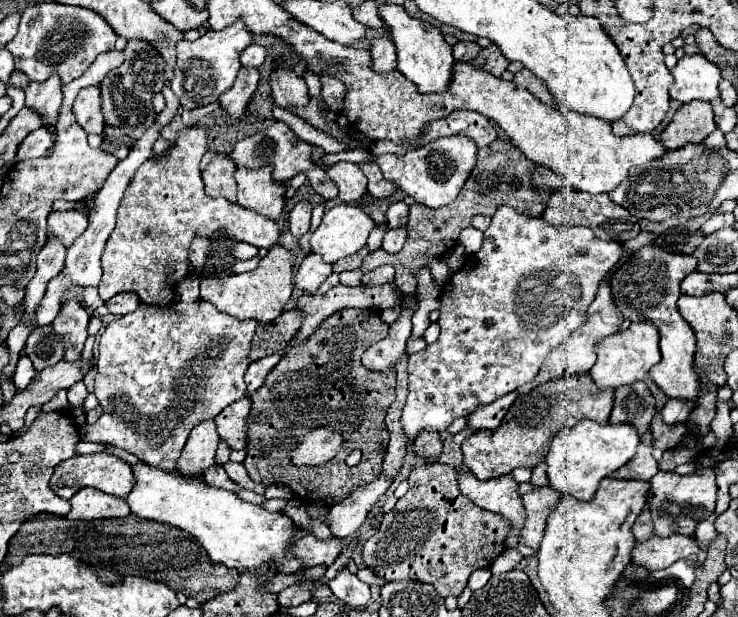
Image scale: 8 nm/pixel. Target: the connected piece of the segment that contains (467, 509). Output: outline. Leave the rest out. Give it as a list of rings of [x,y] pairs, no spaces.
[[[420,465],[410,471],[408,483],[408,493],[398,499],[376,533],[364,543],[364,563],[384,581],[424,581],[434,585],[442,597],[458,597],[470,573],[490,567],[502,553],[508,523],[460,493],[454,465]]]

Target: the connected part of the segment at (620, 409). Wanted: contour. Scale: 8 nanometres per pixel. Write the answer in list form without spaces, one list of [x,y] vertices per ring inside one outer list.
[[[636,381],[634,385],[618,387],[610,423],[630,423],[642,435],[648,429],[650,419],[654,415],[654,403],[656,401],[650,395],[644,381]]]

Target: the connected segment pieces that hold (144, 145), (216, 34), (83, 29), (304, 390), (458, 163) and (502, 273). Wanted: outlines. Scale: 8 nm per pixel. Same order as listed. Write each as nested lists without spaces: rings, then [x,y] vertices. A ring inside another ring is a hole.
[[[154,121],[146,133],[136,141],[136,145],[130,149],[128,157],[124,161],[120,161],[112,173],[108,175],[104,187],[96,193],[96,205],[94,205],[94,213],[90,215],[90,223],[88,223],[88,229],[72,243],[70,251],[66,253],[66,267],[62,269],[62,273],[58,277],[54,277],[50,283],[48,283],[48,289],[46,289],[46,295],[40,303],[40,307],[36,309],[36,317],[34,317],[34,325],[50,325],[56,317],[56,313],[60,311],[60,305],[62,305],[62,293],[72,287],[72,285],[78,285],[78,287],[98,287],[100,285],[100,279],[102,279],[102,271],[100,271],[100,257],[102,257],[102,249],[104,249],[104,241],[108,239],[108,235],[112,233],[112,227],[116,225],[116,209],[122,201],[122,195],[124,195],[124,189],[128,187],[130,179],[134,177],[136,169],[152,157],[152,145],[154,141],[158,139],[158,123]]]
[[[236,21],[234,25],[222,29],[222,31],[206,31],[196,41],[178,41],[176,43],[176,71],[170,81],[172,91],[176,93],[180,105],[184,109],[196,109],[208,103],[218,101],[218,97],[228,91],[240,71],[240,53],[252,43],[252,33],[244,29],[242,21]]]
[[[52,1],[32,5],[22,13],[20,29],[16,37],[6,45],[6,49],[14,55],[16,69],[26,73],[28,79],[46,81],[52,73],[58,73],[62,83],[70,83],[72,79],[78,79],[100,53],[114,49],[114,41],[116,33],[92,9]],[[70,53],[72,61],[68,63],[64,61],[64,57]]]
[[[342,309],[330,315],[322,321],[320,329],[314,331],[314,335],[296,349],[288,351],[280,363],[268,373],[268,381],[260,389],[256,389],[252,397],[252,413],[248,413],[248,445],[246,445],[246,461],[244,467],[248,475],[254,481],[262,483],[274,483],[274,485],[286,485],[292,489],[294,495],[298,495],[304,503],[322,501],[328,507],[344,501],[352,489],[368,485],[380,471],[382,471],[382,459],[388,445],[388,431],[384,425],[386,409],[394,401],[394,385],[396,385],[396,371],[388,373],[374,373],[362,367],[360,357],[362,353],[384,339],[388,335],[388,325],[380,319],[378,313],[360,313],[358,309]],[[316,427],[330,427],[342,433],[344,445],[340,453],[318,467],[298,467],[288,461],[290,451],[302,441],[304,433]],[[352,449],[362,451],[362,461],[358,467],[348,467],[344,459]]]
[[[452,135],[442,137],[432,143],[426,143],[418,149],[412,149],[404,155],[372,155],[368,149],[356,147],[350,151],[342,151],[336,155],[324,155],[316,165],[330,167],[338,161],[352,161],[352,163],[376,163],[384,175],[386,181],[392,181],[398,191],[404,191],[408,197],[412,197],[416,203],[422,203],[430,209],[444,207],[456,199],[460,193],[464,181],[468,179],[468,173],[476,165],[476,143],[464,135]]]
[[[502,205],[492,217],[492,225],[484,231],[480,251],[470,255],[464,267],[444,285],[438,341],[408,357],[408,399],[400,419],[408,445],[420,433],[440,433],[454,419],[530,383],[546,355],[586,321],[586,311],[596,297],[602,277],[616,265],[620,255],[620,243],[602,241],[588,227],[554,227],[542,217],[524,217],[510,205]]]

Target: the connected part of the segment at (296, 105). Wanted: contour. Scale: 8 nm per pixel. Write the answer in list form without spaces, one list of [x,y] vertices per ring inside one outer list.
[[[280,69],[272,77],[272,97],[282,109],[300,109],[308,105],[308,87],[302,77],[294,75],[290,69]]]

